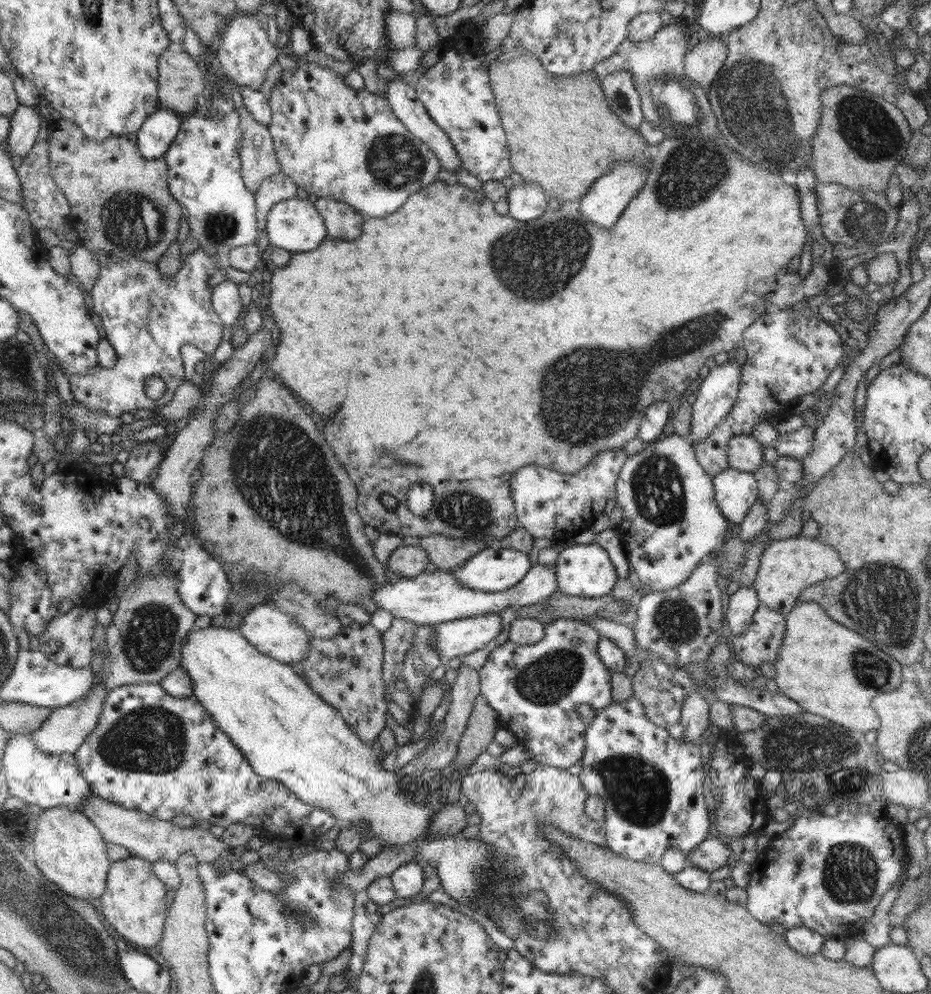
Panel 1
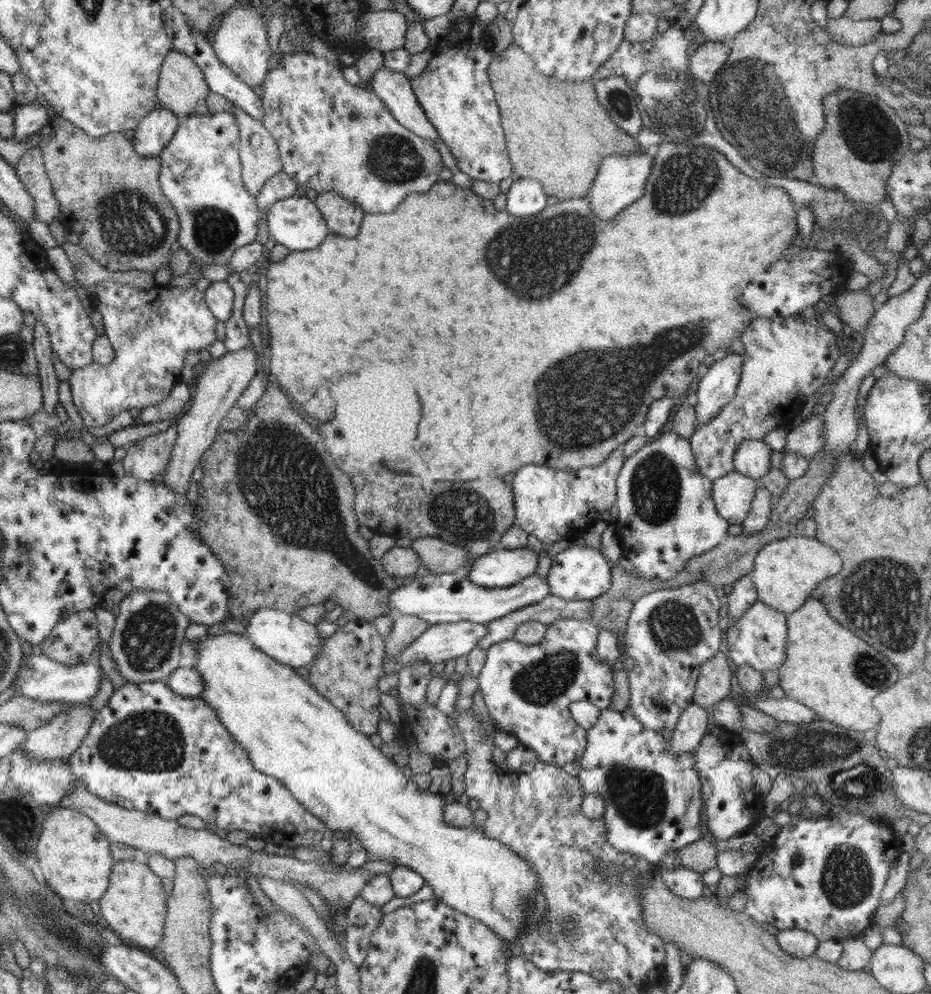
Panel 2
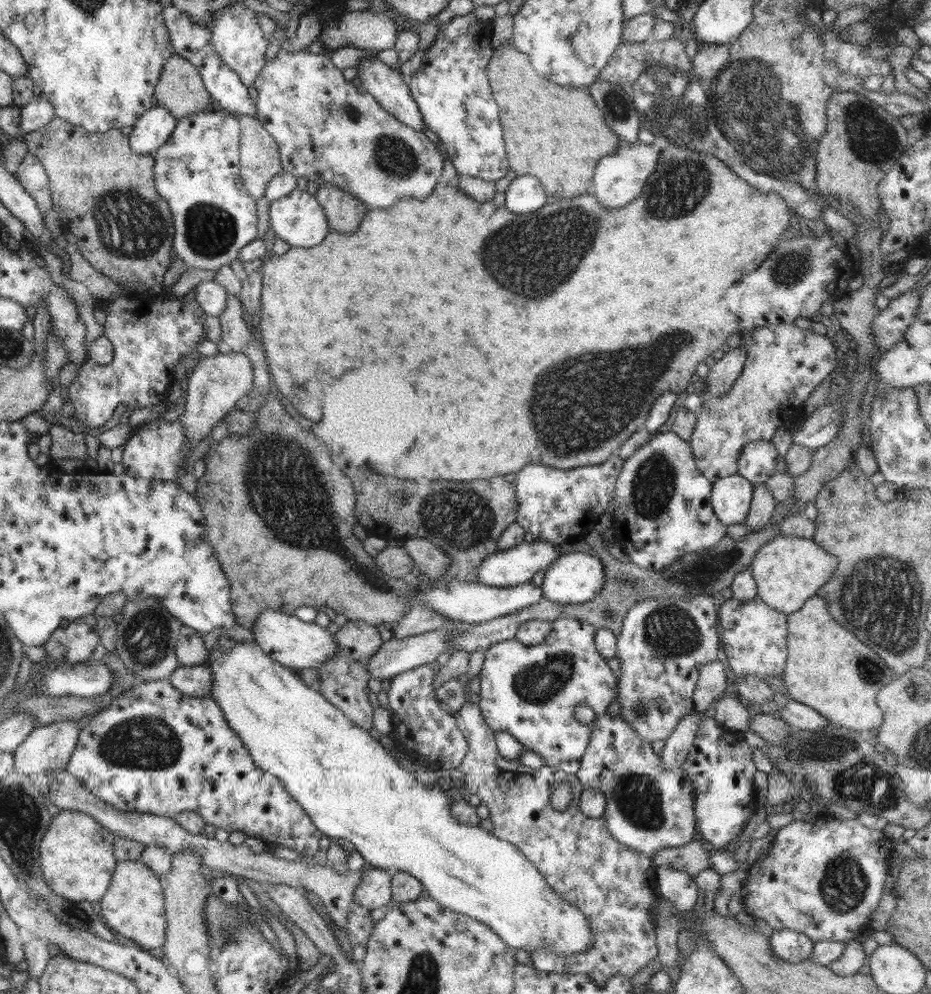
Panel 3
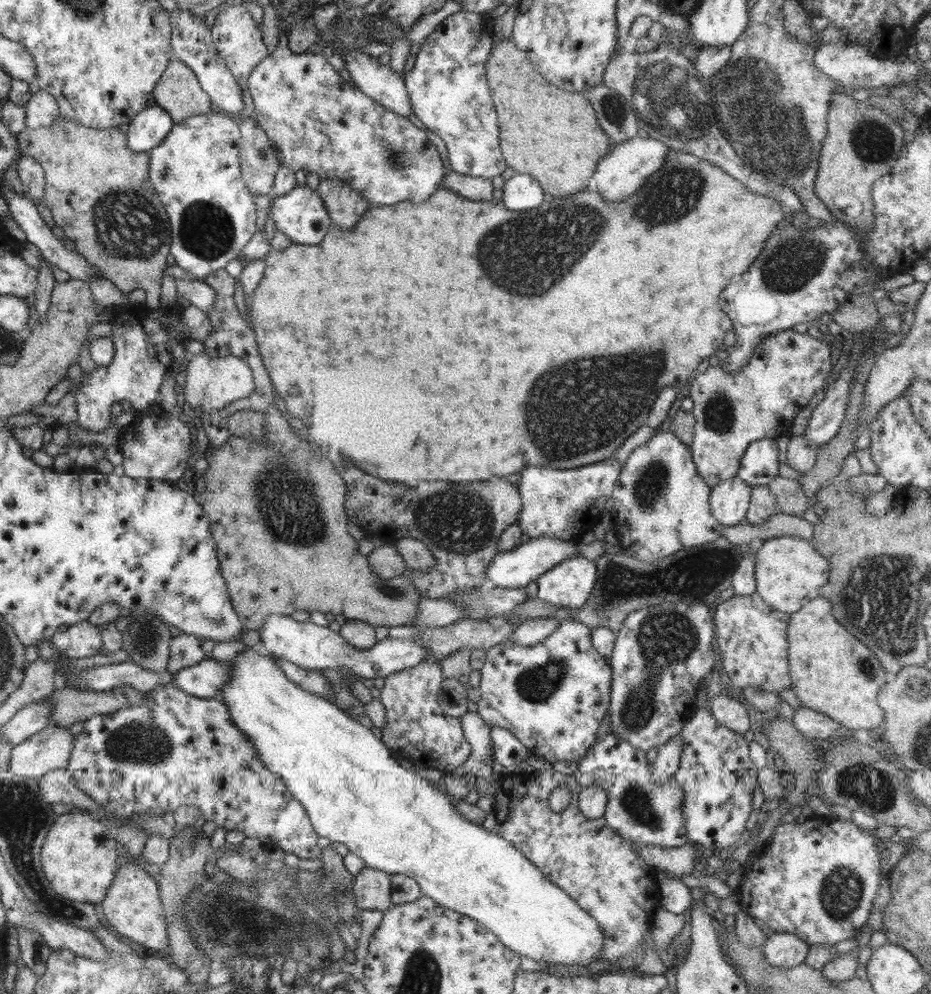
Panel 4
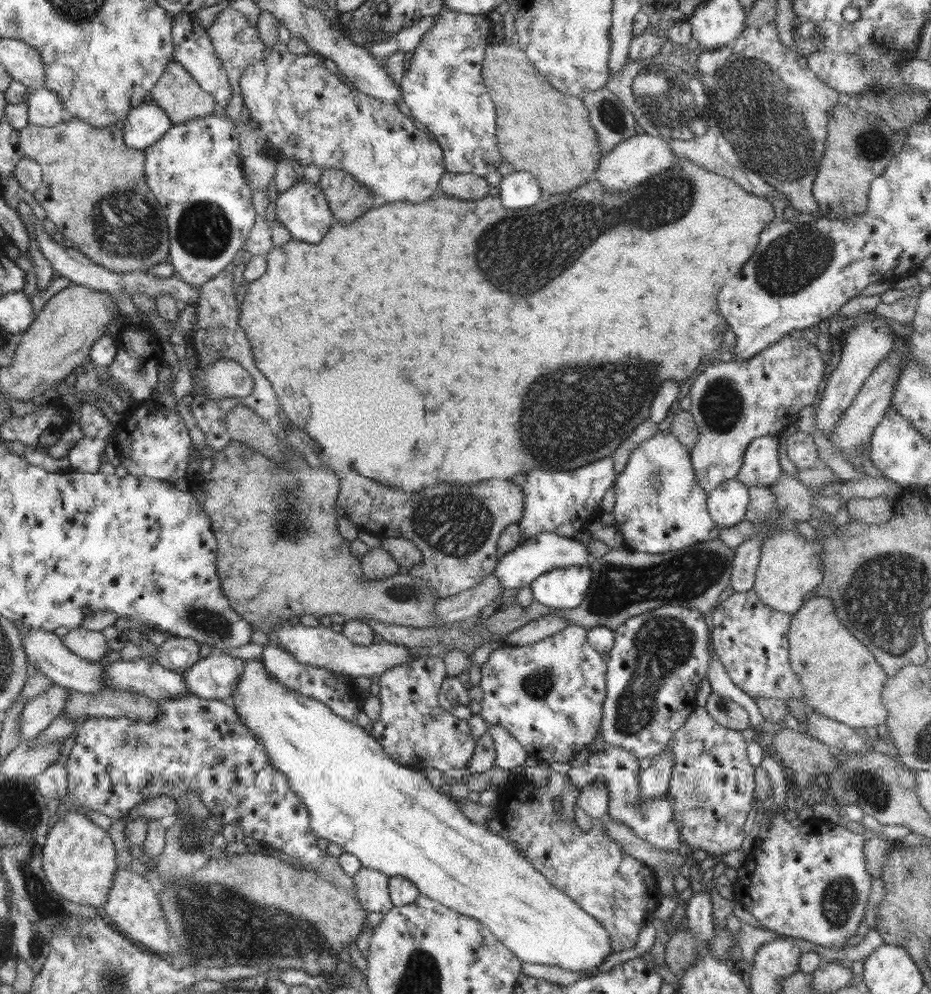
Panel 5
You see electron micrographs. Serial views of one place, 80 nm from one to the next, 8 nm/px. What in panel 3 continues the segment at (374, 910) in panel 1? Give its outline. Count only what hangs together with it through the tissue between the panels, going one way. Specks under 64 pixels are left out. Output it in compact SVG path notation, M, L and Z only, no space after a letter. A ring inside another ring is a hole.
M352 903L347 916L347 935L352 946L353 960L360 962L366 956L367 944L374 928L370 909Z

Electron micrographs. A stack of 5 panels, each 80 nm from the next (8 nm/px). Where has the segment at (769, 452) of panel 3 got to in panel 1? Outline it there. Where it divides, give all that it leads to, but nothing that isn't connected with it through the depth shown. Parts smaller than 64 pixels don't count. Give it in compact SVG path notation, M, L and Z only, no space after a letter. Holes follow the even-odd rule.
M752 434L733 436L727 446L727 457L729 468L753 474L764 461L762 445Z

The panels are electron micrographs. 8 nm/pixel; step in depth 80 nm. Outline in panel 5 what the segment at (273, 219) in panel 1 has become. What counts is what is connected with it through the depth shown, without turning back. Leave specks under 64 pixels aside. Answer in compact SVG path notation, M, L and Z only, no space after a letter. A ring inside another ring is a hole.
M305 179L301 182L298 181L287 191L278 193L275 203L277 219L284 225L284 228L287 228L292 239L300 242L318 244L335 221L323 190Z

